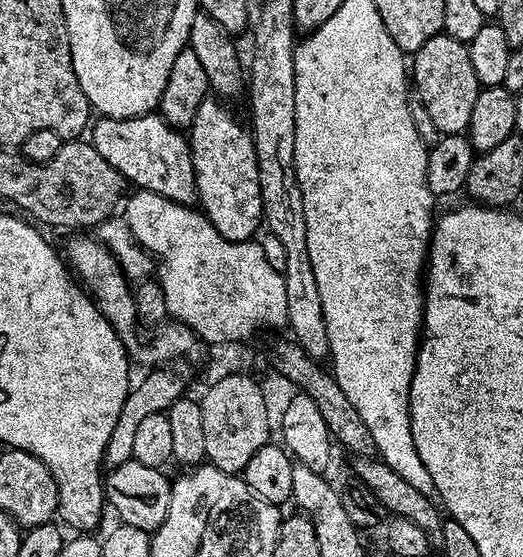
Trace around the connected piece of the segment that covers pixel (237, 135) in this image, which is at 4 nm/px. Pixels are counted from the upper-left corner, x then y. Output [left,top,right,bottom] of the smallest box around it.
[187,97,267,242]

